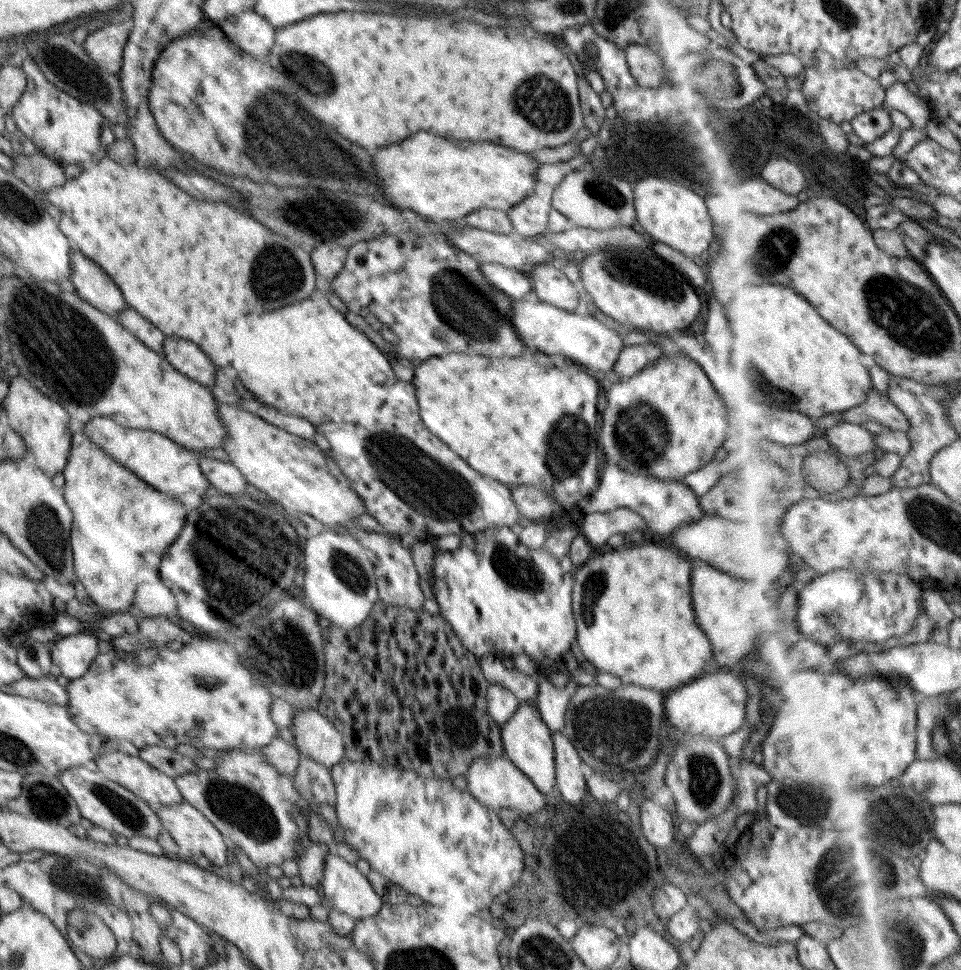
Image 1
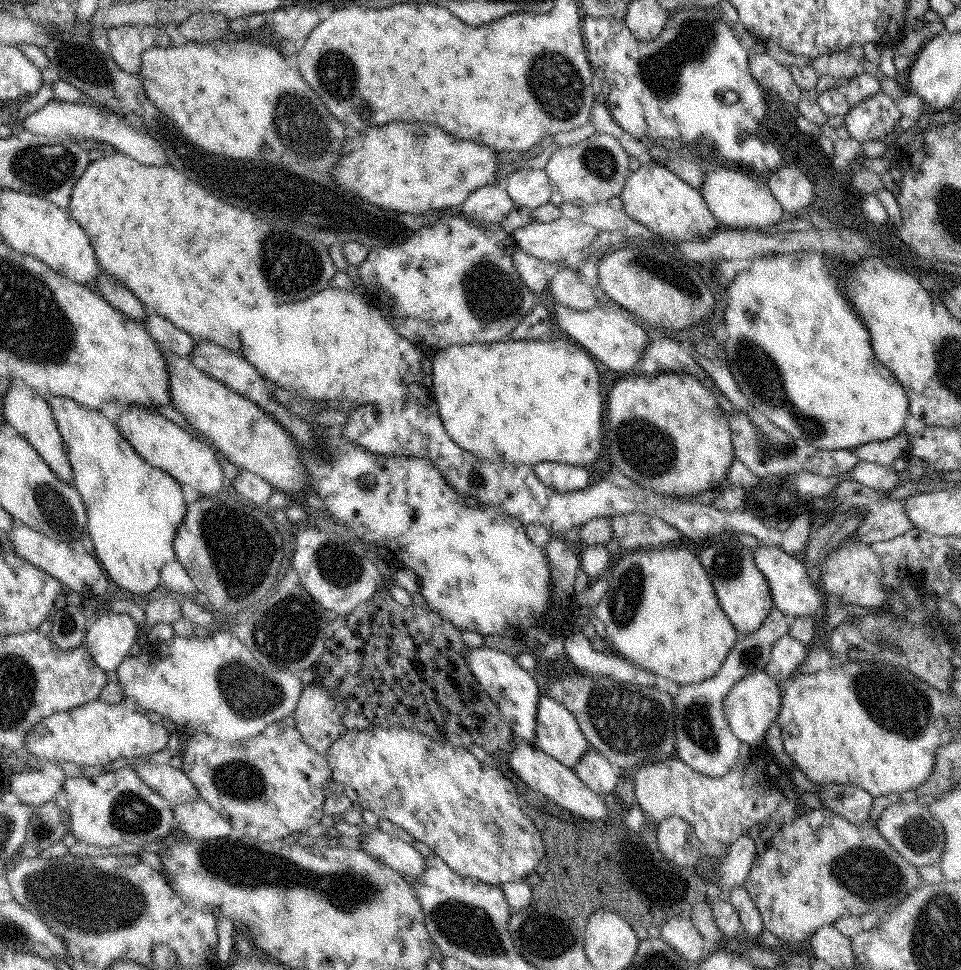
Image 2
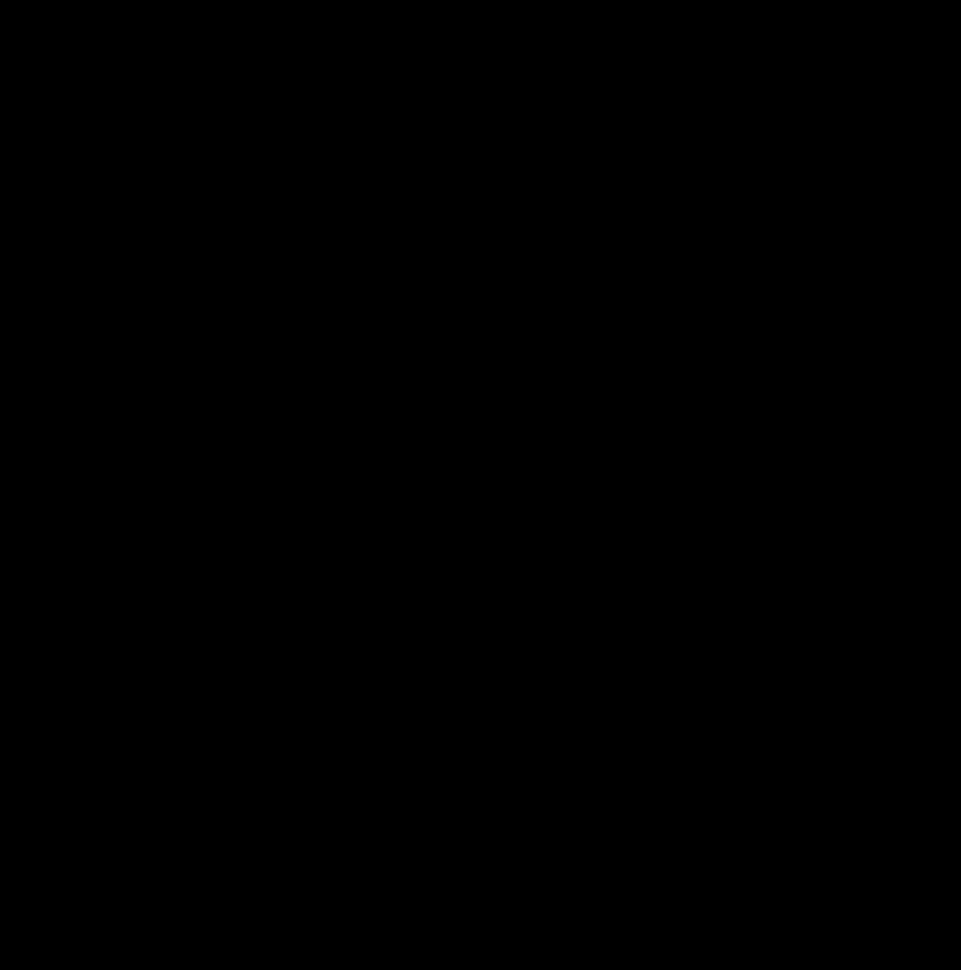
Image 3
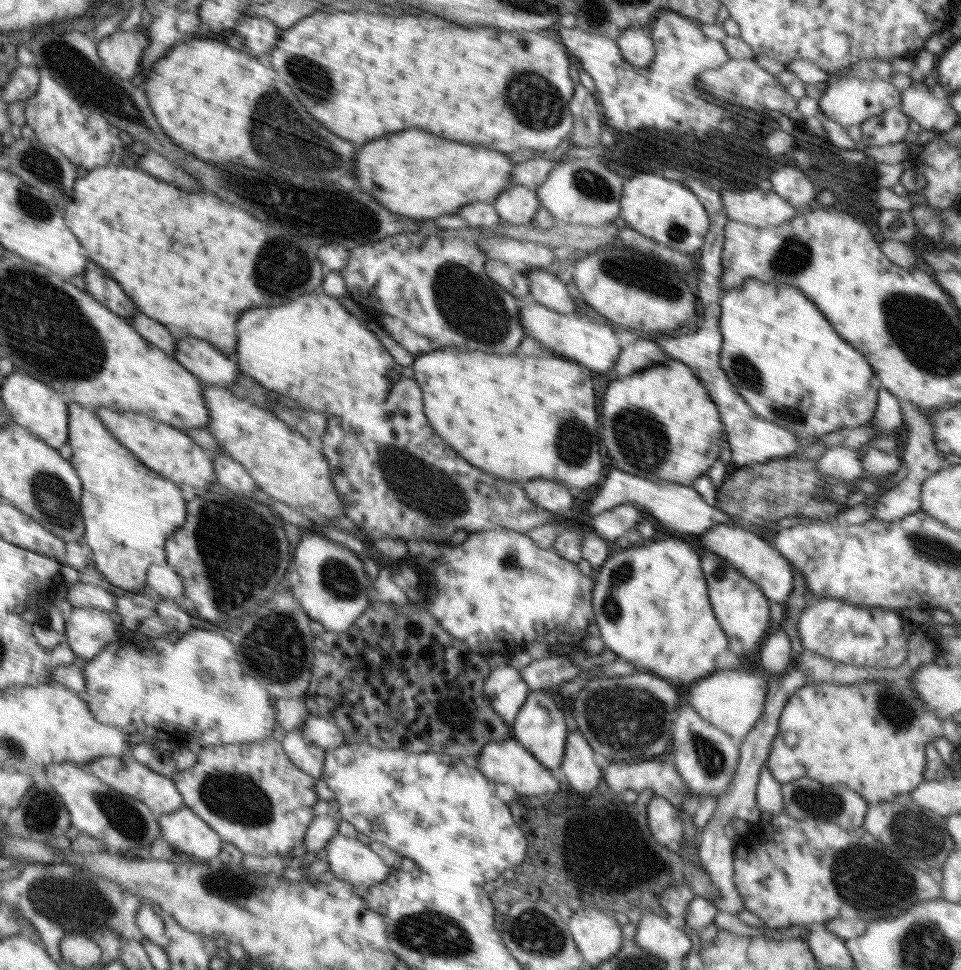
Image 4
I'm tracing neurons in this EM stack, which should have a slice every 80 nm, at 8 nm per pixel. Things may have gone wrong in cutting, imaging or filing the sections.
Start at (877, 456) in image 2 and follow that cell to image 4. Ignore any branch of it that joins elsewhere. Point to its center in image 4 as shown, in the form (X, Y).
(888, 421)

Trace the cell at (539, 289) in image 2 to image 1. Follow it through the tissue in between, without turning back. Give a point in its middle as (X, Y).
(515, 284)

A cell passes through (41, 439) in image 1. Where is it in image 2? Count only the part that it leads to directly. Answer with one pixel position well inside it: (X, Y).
(24, 411)

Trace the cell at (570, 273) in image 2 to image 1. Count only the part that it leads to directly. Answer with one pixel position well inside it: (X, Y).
(550, 284)

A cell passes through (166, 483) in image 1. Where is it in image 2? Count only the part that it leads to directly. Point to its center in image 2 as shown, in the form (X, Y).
(160, 443)

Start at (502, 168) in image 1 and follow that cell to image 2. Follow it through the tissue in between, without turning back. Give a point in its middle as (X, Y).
(410, 167)

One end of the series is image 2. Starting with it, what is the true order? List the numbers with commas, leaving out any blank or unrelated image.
2, 4, 1

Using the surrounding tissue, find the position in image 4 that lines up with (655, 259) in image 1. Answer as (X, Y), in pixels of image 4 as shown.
(646, 260)

